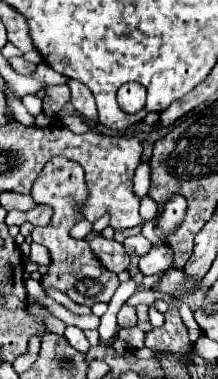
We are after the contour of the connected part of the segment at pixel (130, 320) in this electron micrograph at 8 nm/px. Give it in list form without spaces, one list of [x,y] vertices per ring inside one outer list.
[[[123,305],[119,311],[119,329],[131,329],[137,323],[137,315],[131,313],[129,305]]]

